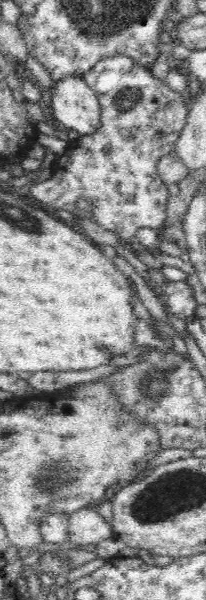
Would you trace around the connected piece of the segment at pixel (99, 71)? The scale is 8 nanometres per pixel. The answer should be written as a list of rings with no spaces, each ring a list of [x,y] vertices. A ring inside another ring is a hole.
[[[110,56],[110,58],[102,58],[98,60],[98,64],[84,76],[86,84],[96,92],[100,103],[100,114],[101,114],[101,128],[92,135],[80,136],[77,140],[71,142],[71,146],[64,155],[58,156],[58,168],[62,170],[62,174],[52,175],[49,180],[45,182],[33,182],[28,186],[23,193],[30,202],[36,205],[47,204],[56,208],[56,210],[67,210],[72,212],[74,216],[77,217],[88,217],[88,219],[100,224],[101,227],[108,229],[108,231],[116,234],[121,238],[124,244],[130,244],[133,240],[136,240],[136,232],[140,228],[160,228],[166,220],[166,208],[167,202],[170,199],[170,192],[168,191],[167,185],[162,181],[162,178],[158,176],[158,164],[165,155],[170,155],[175,153],[176,144],[181,136],[181,131],[186,127],[187,117],[188,117],[188,104],[184,103],[187,92],[178,93],[172,89],[168,83],[164,80],[157,79],[154,77],[150,70],[140,66],[136,60],[130,58],[129,56]],[[81,198],[89,200],[92,203],[92,208],[88,212],[78,212],[76,203]]]

